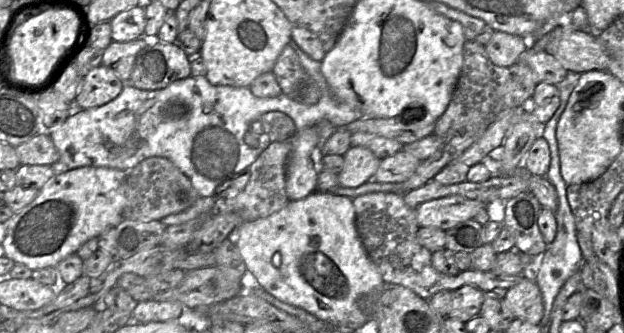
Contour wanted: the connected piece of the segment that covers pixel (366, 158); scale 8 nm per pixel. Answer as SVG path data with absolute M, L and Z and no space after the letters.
M362 146L350 147L343 154L344 164L338 172L339 185L347 188L358 187L370 180L378 169L380 161L373 152Z

